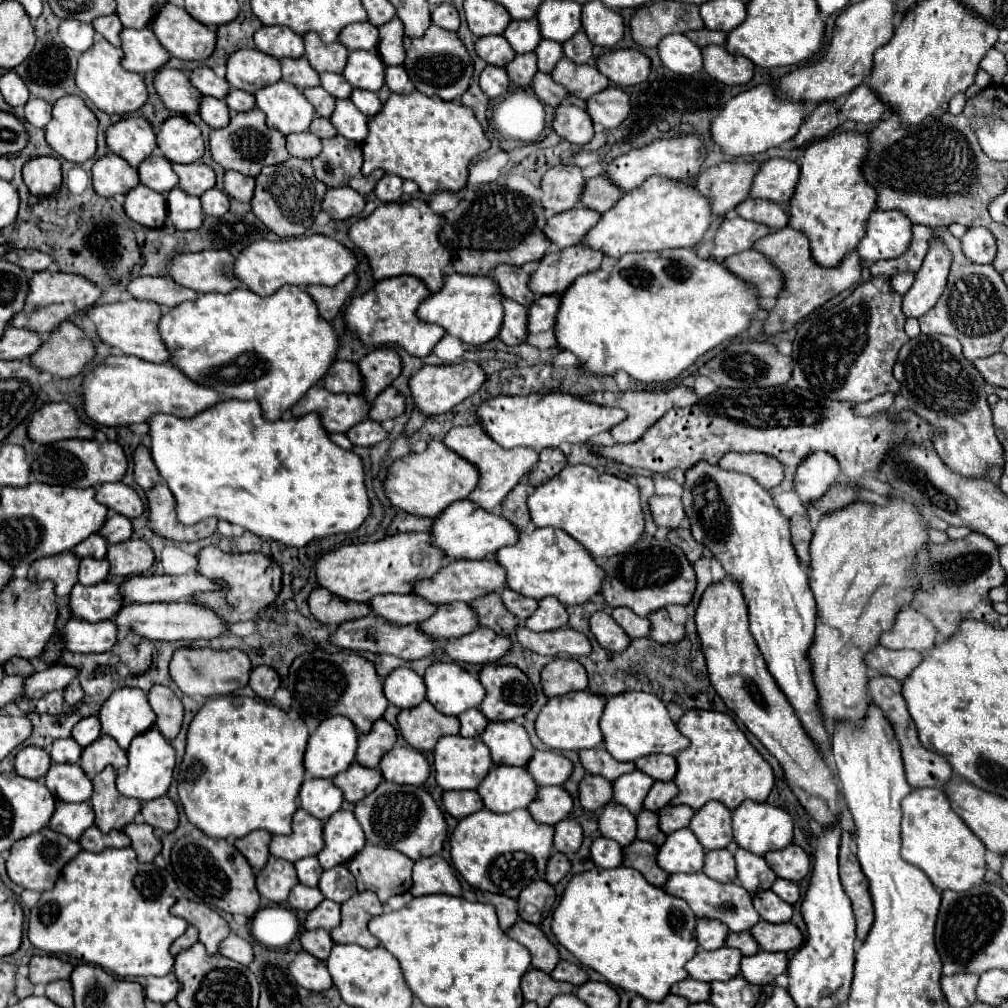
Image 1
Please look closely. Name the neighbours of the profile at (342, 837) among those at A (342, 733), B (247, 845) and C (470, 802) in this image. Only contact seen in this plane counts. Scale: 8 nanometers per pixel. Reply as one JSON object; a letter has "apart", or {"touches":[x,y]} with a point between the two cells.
{"A":"apart","B":"apart","C":"apart"}

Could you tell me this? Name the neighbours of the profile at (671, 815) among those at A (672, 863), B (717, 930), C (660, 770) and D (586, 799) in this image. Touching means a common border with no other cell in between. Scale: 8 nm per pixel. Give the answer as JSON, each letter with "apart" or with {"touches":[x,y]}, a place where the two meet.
{"A":{"touches":[677,829]},"B":"apart","C":"apart","D":"apart"}

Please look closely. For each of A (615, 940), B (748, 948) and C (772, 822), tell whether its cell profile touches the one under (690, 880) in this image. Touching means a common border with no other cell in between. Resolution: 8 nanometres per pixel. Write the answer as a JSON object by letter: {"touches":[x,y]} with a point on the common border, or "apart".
{"A":{"touches":[683,900]},"B":{"touches":[738,933]},"C":"apart"}

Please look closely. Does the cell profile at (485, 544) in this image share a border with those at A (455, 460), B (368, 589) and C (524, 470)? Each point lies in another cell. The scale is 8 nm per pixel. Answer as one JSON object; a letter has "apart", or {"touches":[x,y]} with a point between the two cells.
{"A":{"touches":[451,504]},"B":{"touches":[438,546]},"C":{"touches":[481,507]}}

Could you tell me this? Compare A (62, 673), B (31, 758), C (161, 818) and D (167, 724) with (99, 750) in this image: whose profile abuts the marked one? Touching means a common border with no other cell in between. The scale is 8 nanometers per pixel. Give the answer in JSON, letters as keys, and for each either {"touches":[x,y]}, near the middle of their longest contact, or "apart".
{"A":"apart","B":"apart","C":"apart","D":"apart"}

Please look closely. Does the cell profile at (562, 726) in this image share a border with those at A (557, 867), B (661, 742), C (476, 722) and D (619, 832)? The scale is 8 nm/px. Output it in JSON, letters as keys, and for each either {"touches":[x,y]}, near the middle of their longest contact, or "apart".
{"A":"apart","B":{"touches":[599,725]},"C":"apart","D":"apart"}

